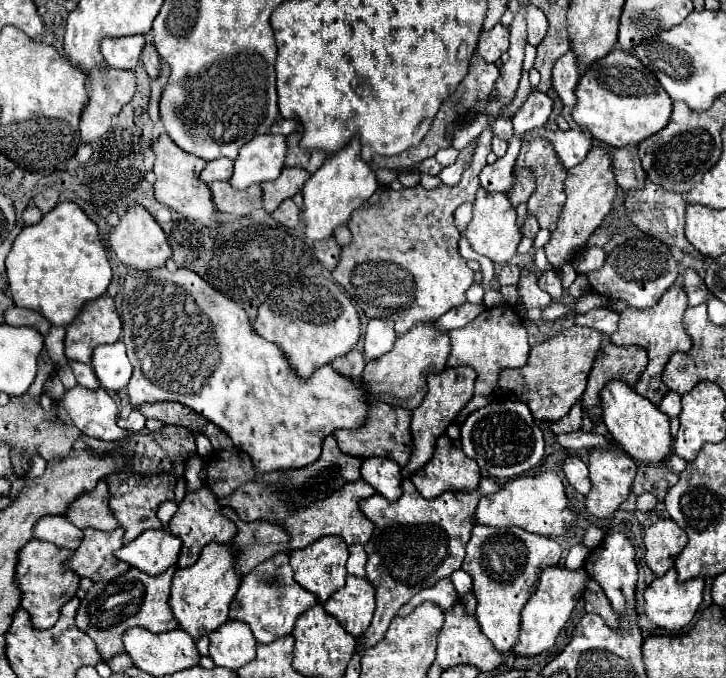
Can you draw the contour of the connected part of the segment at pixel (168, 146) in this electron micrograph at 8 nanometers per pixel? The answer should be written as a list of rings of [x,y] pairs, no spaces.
[[[161,134],[157,140],[153,140],[151,150],[155,154],[155,164],[153,164],[153,174],[155,174],[155,198],[157,202],[177,210],[179,214],[193,218],[197,222],[201,222],[203,226],[217,226],[219,222],[215,220],[215,208],[211,202],[211,192],[209,186],[205,182],[201,182],[199,174],[205,168],[205,160],[197,158],[181,148],[177,148],[177,144],[173,144],[173,140],[167,134]]]

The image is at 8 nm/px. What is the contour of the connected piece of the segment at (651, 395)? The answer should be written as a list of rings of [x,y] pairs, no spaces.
[[[681,282],[673,284],[673,288],[669,288],[665,292],[665,296],[653,306],[653,308],[647,308],[647,310],[637,310],[637,308],[627,308],[625,312],[621,312],[619,316],[619,328],[617,332],[611,334],[611,342],[617,344],[617,346],[631,346],[631,344],[637,344],[637,346],[643,346],[647,352],[649,352],[649,364],[647,368],[643,370],[637,386],[635,386],[635,392],[645,396],[651,404],[659,406],[661,398],[667,394],[667,388],[665,384],[661,382],[661,372],[669,360],[669,356],[673,352],[689,352],[691,348],[691,336],[685,332],[683,328],[683,312],[687,310],[687,294],[681,286]]]

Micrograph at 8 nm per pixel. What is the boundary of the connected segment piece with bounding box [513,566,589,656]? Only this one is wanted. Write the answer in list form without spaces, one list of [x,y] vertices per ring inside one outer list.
[[[567,566],[545,568],[539,578],[537,592],[529,598],[529,602],[525,604],[525,608],[521,612],[521,640],[513,648],[513,652],[525,654],[525,656],[535,656],[535,654],[541,654],[543,650],[551,648],[555,644],[559,630],[565,626],[575,604],[583,596],[587,582],[589,582],[589,574],[585,572],[585,568],[577,568],[577,570],[569,570]]]

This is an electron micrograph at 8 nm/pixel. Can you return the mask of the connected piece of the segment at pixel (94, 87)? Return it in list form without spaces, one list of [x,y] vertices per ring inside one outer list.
[[[99,68],[89,72],[89,82],[91,82],[91,92],[89,92],[89,102],[85,104],[83,112],[81,112],[81,122],[79,122],[79,134],[81,140],[91,144],[97,138],[101,138],[113,122],[113,116],[119,114],[119,110],[133,98],[135,94],[135,86],[137,86],[137,78],[133,70],[113,70],[113,68]]]

